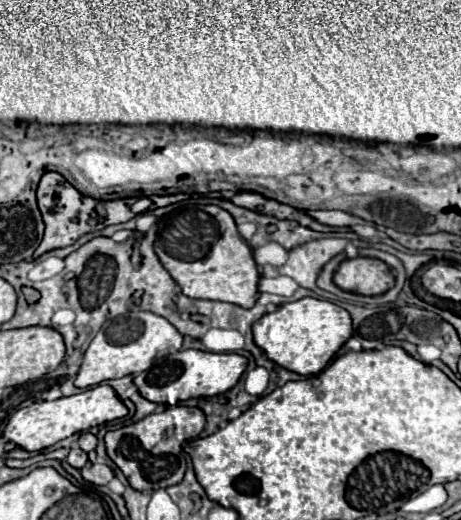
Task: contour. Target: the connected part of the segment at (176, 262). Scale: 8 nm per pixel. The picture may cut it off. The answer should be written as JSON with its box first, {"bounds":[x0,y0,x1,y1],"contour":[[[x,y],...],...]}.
{"bounds":[154,205,260,309],"contour":[[[184,205],[168,209],[172,213],[160,219],[162,229],[158,229],[154,249],[182,293],[192,299],[226,301],[244,309],[254,307],[260,271],[252,257],[252,249],[240,237],[232,215],[216,205]]]}

